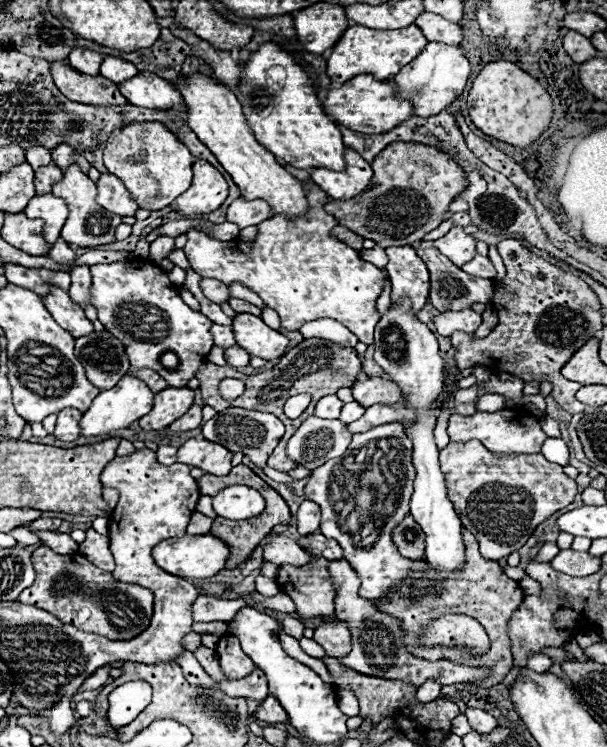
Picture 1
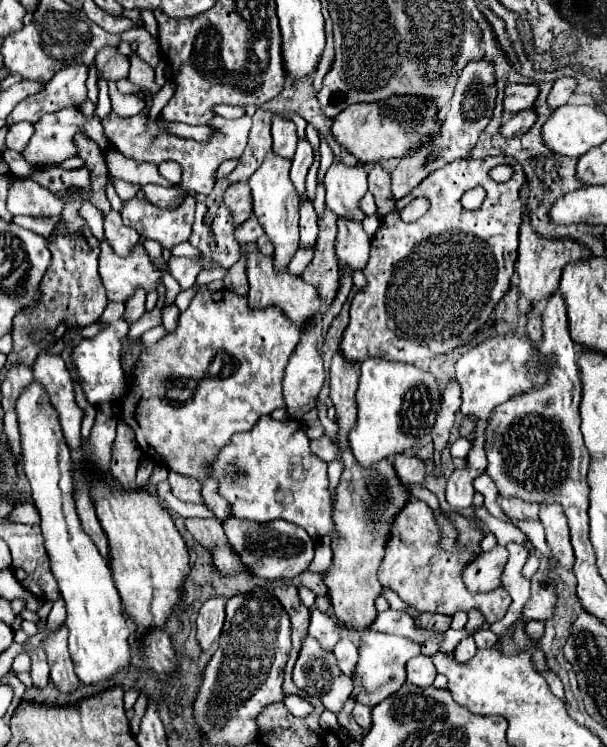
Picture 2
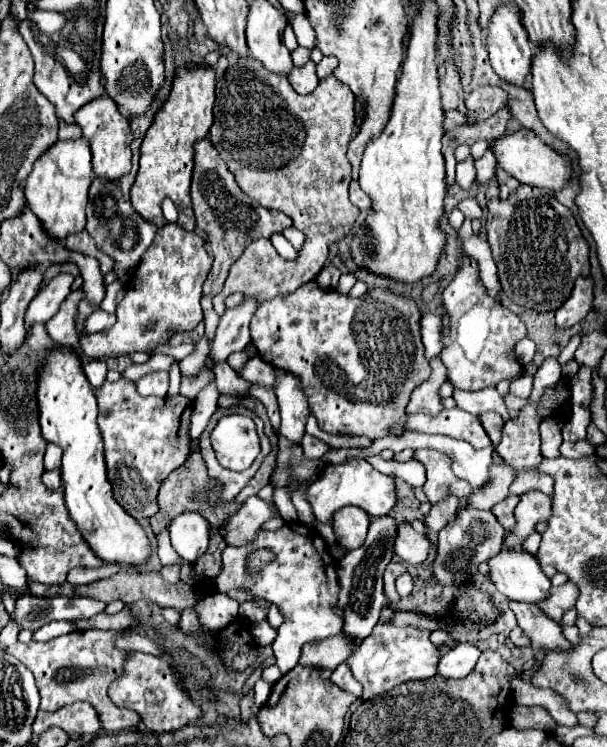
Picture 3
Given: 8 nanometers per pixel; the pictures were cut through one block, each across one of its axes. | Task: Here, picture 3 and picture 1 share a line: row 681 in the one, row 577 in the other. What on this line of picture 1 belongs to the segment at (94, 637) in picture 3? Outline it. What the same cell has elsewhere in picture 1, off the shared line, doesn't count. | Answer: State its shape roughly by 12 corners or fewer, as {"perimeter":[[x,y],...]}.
{"perimeter":[[32,552],[18,596],[66,624],[130,640],[154,594],[78,552]]}

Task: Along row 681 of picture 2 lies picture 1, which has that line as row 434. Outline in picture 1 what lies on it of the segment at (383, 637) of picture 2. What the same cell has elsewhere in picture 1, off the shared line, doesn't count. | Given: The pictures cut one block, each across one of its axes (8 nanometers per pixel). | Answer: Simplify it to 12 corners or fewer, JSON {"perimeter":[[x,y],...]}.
{"perimeter":[[398,422],[354,434],[308,476],[320,532],[362,598],[420,562],[392,530],[410,514],[412,442]]}

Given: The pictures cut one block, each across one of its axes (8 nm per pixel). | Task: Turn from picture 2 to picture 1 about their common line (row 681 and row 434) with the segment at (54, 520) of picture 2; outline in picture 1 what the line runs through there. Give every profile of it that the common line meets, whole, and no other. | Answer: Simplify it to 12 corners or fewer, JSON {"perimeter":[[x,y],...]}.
{"perimeter":[[126,374],[80,418],[80,434],[102,436],[140,420],[154,394]]}

